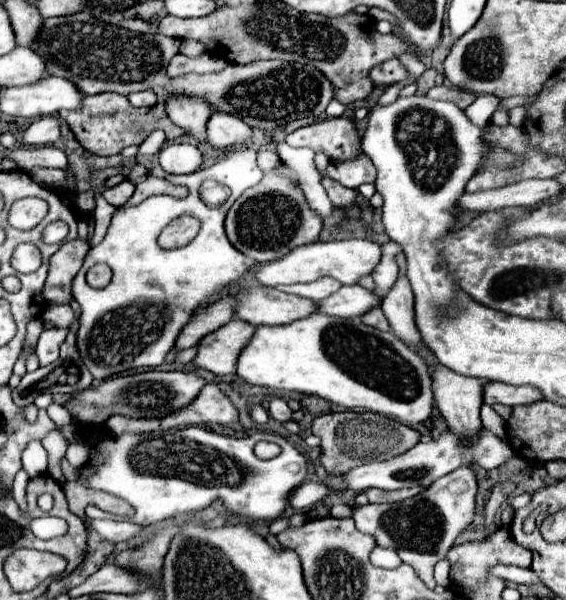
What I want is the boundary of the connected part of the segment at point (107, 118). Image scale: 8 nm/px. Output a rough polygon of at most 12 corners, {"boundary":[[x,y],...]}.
{"boundary":[[90,95],[62,109],[76,141],[118,155],[154,129],[184,135],[162,103],[136,109],[124,95]]}

